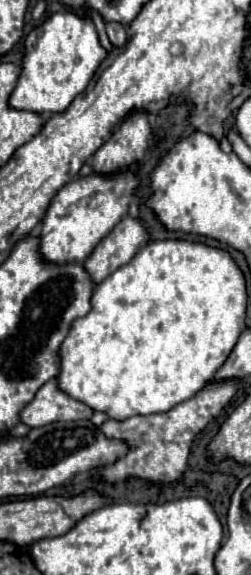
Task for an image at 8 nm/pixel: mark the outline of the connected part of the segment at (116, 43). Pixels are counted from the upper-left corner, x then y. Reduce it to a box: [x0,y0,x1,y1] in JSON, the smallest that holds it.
[107,23,127,47]

